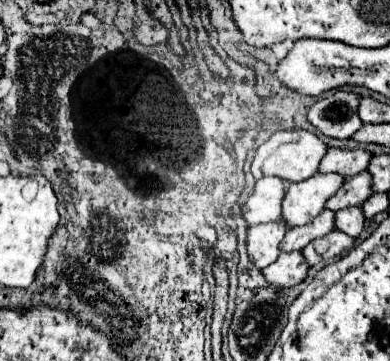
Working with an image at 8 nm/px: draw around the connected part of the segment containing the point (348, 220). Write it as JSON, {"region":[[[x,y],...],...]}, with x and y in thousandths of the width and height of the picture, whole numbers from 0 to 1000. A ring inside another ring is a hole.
{"region":[[[926,568],[869,579],[859,590],[859,623],[869,640],[885,640],[900,657],[921,657],[921,645],[931,640],[931,623],[936,623],[936,596],[931,596]]]}

